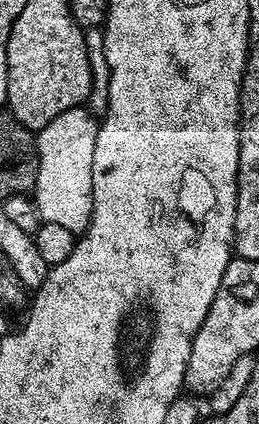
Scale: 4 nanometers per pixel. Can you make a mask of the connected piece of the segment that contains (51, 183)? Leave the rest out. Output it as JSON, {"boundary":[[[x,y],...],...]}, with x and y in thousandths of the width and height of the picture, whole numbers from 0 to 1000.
{"boundary":[[[301,255],[212,274],[197,292],[135,316],[151,406],[120,465],[158,502],[162,524],[228,528],[228,538],[259,538],[290,557],[324,552],[351,519],[351,387],[367,368],[378,295],[378,281],[340,257]]]}

